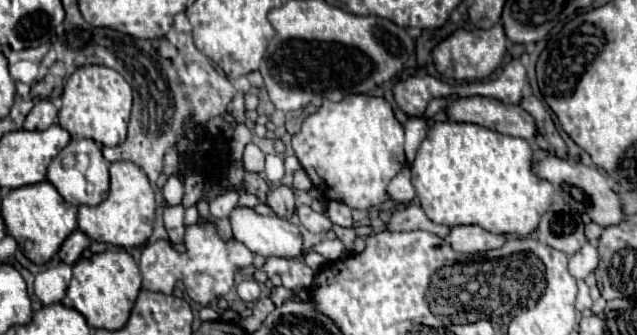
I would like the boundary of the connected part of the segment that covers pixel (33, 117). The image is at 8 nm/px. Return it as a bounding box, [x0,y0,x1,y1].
[24,100,58,130]

